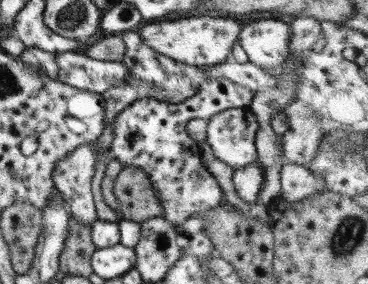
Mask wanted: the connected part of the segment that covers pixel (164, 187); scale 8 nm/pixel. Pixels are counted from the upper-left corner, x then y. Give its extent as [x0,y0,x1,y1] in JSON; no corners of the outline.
[108,78,253,227]

